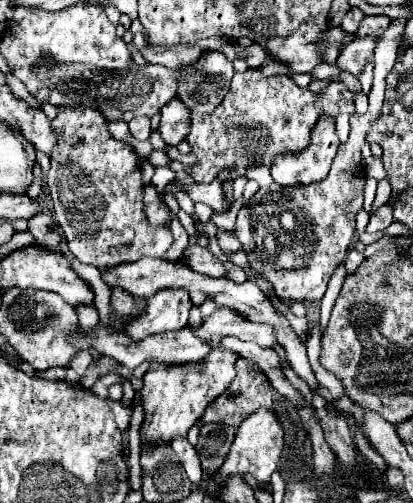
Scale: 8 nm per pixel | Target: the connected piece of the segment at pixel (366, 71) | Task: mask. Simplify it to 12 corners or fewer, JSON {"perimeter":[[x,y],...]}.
{"perimeter":[[355,38],[341,50],[337,66],[373,86],[373,50],[379,38]]}

